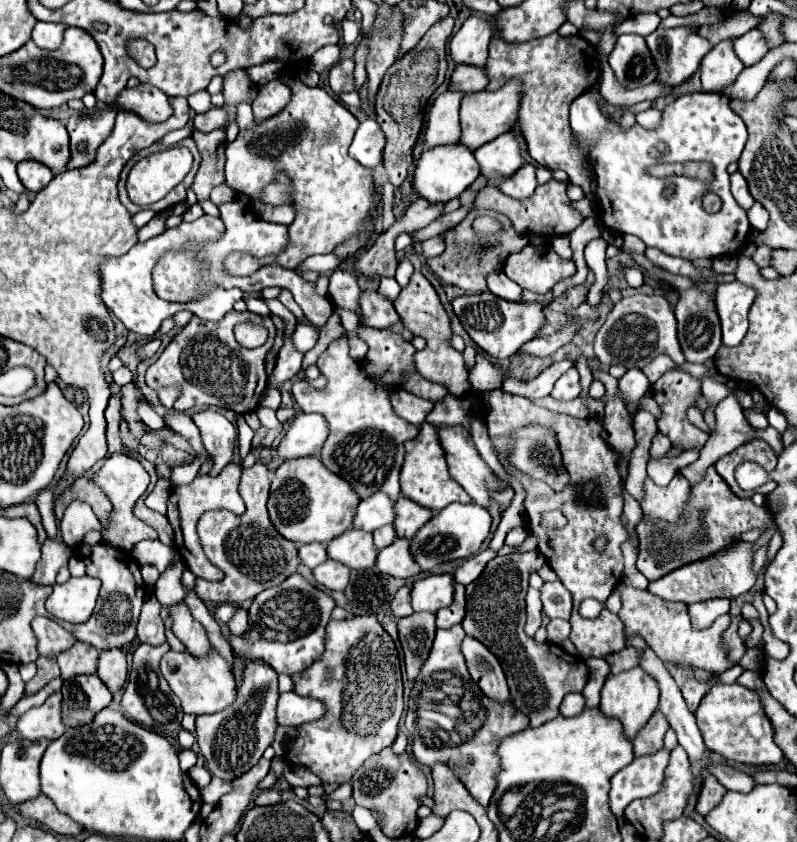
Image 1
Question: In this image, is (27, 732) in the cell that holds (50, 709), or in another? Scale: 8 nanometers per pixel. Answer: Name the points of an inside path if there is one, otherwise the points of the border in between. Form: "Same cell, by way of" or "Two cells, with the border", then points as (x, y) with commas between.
Same cell, by way of (36, 719)

